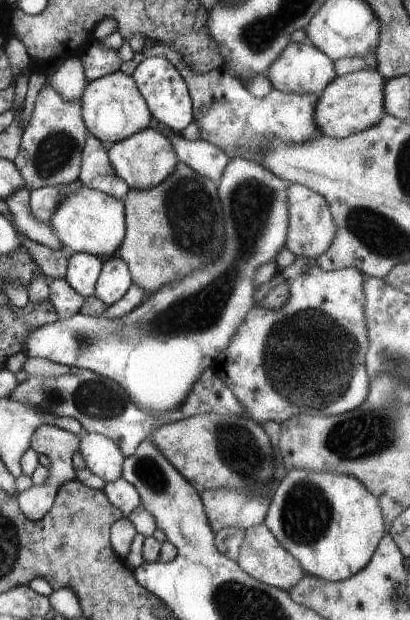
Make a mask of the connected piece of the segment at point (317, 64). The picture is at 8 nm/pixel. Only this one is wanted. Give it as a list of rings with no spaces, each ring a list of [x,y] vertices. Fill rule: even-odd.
[[[290,42],[282,55],[271,65],[267,79],[271,81],[273,89],[281,93],[319,93],[326,88],[337,77],[335,60],[327,57],[323,50],[317,49],[314,45],[303,42]]]

